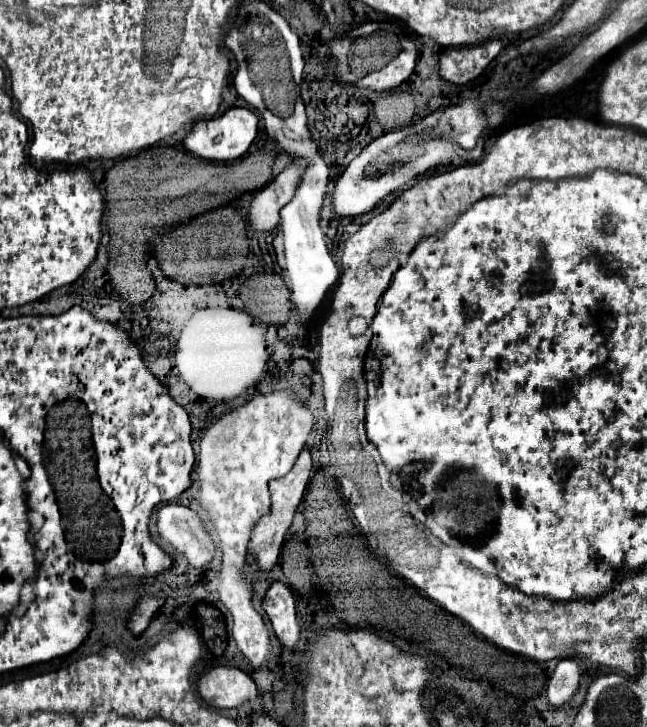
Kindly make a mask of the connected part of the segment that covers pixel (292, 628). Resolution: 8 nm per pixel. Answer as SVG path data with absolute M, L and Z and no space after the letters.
M272 582L262 608L266 610L276 636L286 648L294 648L300 640L300 626L296 620L296 606L290 588L282 582Z

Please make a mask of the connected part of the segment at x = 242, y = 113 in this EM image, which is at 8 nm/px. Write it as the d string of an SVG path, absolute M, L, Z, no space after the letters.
M230 108L222 116L196 122L184 138L184 148L206 160L236 160L252 144L258 132L258 118L248 108Z

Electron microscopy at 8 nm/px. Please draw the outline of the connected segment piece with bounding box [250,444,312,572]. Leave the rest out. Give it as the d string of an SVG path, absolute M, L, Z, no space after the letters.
M306 444L302 448L302 454L298 456L294 468L282 476L270 482L270 494L272 494L272 508L270 514L266 518L262 518L262 522L256 522L252 536L250 536L250 554L254 556L254 560L258 562L258 570L272 570L274 564L278 562L278 554L280 554L280 546L284 542L284 534L288 532L294 512L298 508L298 504L302 502L304 490L308 486L308 478L310 478L310 468L312 468L312 456L310 456L310 446Z

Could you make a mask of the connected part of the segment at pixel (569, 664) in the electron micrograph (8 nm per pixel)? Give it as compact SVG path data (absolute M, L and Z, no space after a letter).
M560 660L547 685L547 698L551 706L563 706L580 686L580 668L574 660Z

